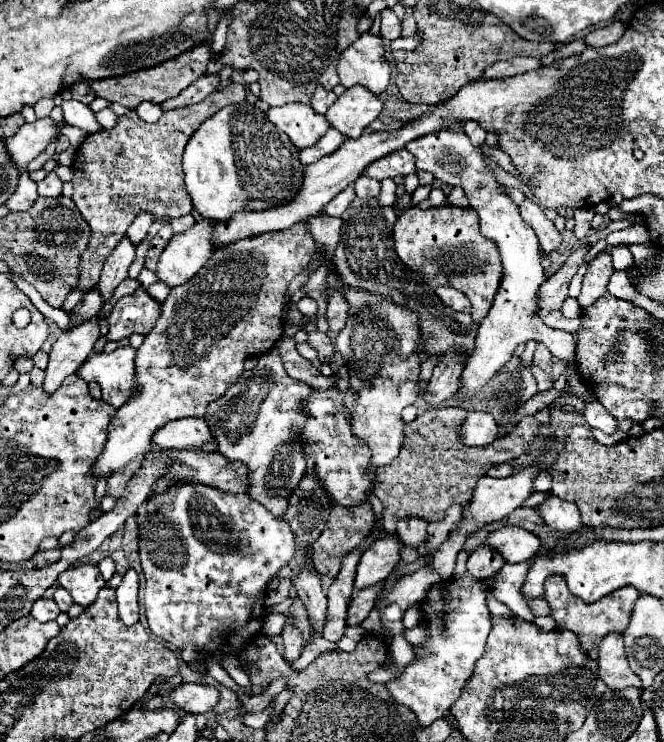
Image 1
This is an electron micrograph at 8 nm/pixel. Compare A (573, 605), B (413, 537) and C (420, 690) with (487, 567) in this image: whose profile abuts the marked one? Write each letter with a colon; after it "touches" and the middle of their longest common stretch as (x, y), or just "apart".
A: apart
B: apart
C: touches (478, 577)

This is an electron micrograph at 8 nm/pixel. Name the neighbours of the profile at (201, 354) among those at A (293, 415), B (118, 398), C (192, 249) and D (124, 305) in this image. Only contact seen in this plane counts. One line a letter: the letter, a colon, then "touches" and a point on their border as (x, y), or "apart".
A: touches (224, 393)
B: touches (134, 380)
C: touches (196, 273)
D: touches (155, 320)

